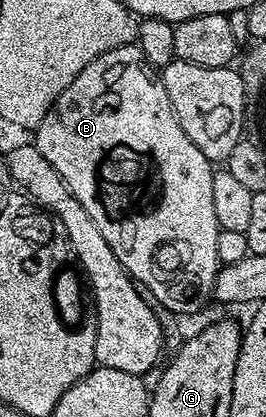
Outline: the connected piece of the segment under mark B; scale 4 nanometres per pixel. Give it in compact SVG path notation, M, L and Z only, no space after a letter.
M137 44L112 48L87 64L52 104L32 142L60 172L84 212L92 216L122 267L148 294L150 289L149 297L159 307L174 314L194 314L211 301L220 265L216 256L218 221L212 205L215 167L180 128L161 77Z

